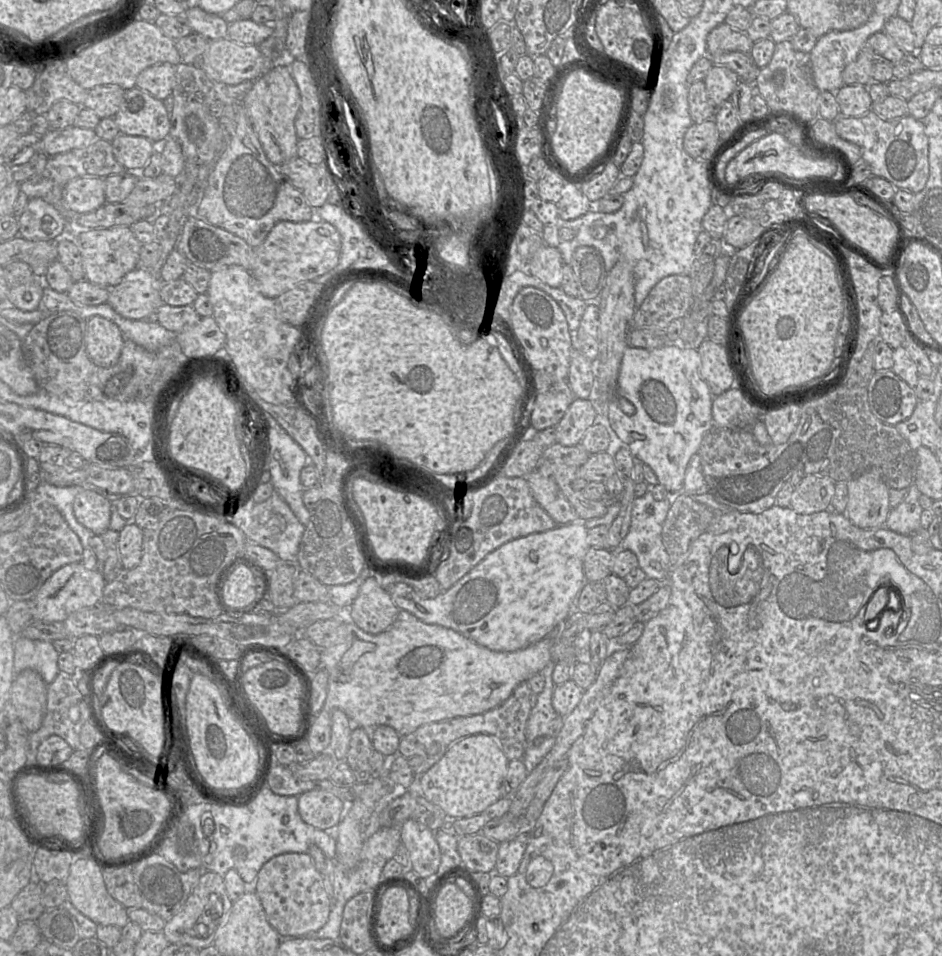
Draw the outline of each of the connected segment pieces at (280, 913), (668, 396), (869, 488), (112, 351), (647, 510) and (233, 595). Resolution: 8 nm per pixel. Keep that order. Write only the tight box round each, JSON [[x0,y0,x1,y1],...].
[[248,853,331,939],[607,343,714,492],[844,470,891,528],[85,316,125,367],[620,490,671,583],[220,565,262,608]]

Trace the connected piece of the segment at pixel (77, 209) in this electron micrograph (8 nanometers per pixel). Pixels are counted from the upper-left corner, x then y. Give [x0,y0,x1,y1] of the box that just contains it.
[62,178,106,215]

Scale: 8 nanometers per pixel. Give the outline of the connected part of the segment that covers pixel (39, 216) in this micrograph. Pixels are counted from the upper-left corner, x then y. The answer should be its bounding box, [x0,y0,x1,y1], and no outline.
[18,198,67,241]

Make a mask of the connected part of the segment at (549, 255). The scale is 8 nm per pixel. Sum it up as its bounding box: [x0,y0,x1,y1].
[530,245,564,288]

